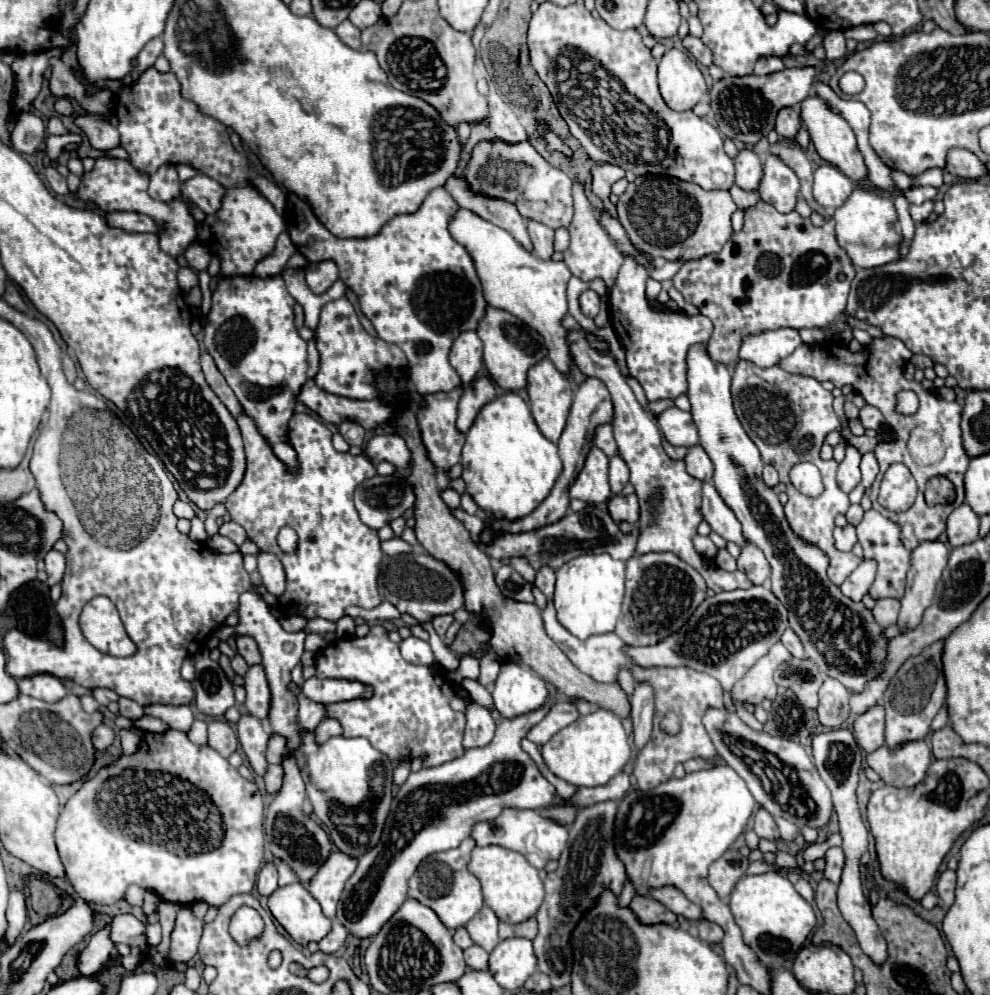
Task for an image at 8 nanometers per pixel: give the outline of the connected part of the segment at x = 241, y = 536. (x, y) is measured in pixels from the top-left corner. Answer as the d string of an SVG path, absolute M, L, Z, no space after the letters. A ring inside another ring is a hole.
M234 521L224 523L224 525L220 527L220 535L232 539L236 545L242 545L242 543L248 539L248 535L244 533L244 529L242 529L238 523L234 523Z

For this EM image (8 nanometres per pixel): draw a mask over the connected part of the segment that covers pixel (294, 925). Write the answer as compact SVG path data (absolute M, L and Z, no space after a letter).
M300 883L278 887L268 897L268 907L288 935L300 945L324 939L332 929L332 923L324 917L320 903Z

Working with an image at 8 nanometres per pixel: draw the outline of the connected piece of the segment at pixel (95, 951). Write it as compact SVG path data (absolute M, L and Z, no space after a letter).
M108 923L90 937L86 949L82 951L78 959L80 973L82 975L96 973L104 965L104 961L110 957L110 953L112 953L112 939L110 939L110 923Z

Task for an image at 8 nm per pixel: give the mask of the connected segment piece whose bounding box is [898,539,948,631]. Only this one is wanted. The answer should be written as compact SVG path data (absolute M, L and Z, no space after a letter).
M922 541L910 553L910 571L906 579L906 593L900 599L902 609L898 617L900 631L912 629L922 621L924 609L932 603L936 583L948 561L948 547L942 541Z

